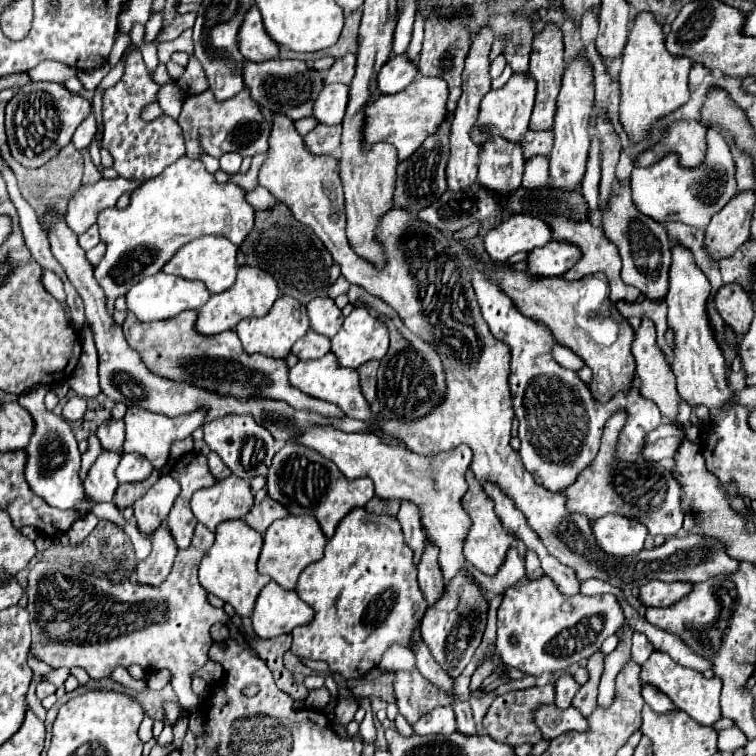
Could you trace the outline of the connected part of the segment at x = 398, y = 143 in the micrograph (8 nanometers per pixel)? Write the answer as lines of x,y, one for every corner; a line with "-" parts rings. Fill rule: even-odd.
421,77
419,81
415,79
401,93
379,95
377,99
373,99
363,111
363,115
365,115
365,119
363,119
365,151
369,151
375,143
385,141
397,149
399,161
408,159
419,149
419,145
425,141
425,137
433,135
437,131
437,127
447,119
447,109
445,109
447,95
449,95
449,91
447,91
447,83
443,79

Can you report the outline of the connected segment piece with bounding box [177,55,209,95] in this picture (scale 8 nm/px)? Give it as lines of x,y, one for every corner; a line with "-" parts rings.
191,55
191,61
185,69
185,73
181,75
181,79
177,81
177,85
185,91
185,93
203,93
209,89
209,83
207,83
207,77
205,77
205,71
201,67
201,63
197,61
197,57

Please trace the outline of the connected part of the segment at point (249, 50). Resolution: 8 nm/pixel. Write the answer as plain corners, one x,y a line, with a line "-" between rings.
253,5
249,13
245,13
245,21
241,23
241,33
237,37
237,45
241,49
241,55
249,61
267,61
277,57
279,47
263,29
261,13

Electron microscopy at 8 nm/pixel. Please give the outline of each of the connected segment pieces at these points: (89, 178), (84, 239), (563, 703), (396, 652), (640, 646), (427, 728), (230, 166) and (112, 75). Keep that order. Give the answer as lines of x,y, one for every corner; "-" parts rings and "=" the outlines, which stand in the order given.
88,147
84,148
81,151
81,155
84,159
84,176
82,178
82,185
93,184
101,179
101,174
96,169
95,165
93,164
91,157
88,153
=
97,225
89,227
85,233
79,235
79,245
81,245
85,251
89,251
91,247
95,247
97,243
99,243
99,231
97,231
=
563,673
555,681
555,705
561,707
561,709
567,709
577,691
579,691
579,683
573,679
573,675
571,673
=
391,645
389,651
385,651
385,657
381,659
379,665
381,671
399,671
399,669
415,669
415,657
409,653
407,647
403,645
=
633,635
631,643
633,643
633,645
631,645
631,659
633,659
635,663
643,665
643,663
649,659
649,655
653,653
651,641
649,641
645,635
=
437,707
429,711
427,715
421,715
417,723
413,723
413,731
417,735
431,735
431,733
441,733
449,735
453,733
455,727
455,717
453,717
453,707
=
225,153
221,157
221,171
225,171
227,175
239,173
239,167
241,167
241,157
237,153
=
119,59
119,63
109,71
109,75
101,81
101,87
103,89
109,89
109,87
113,87
121,77
123,77
123,67
125,67
125,59

